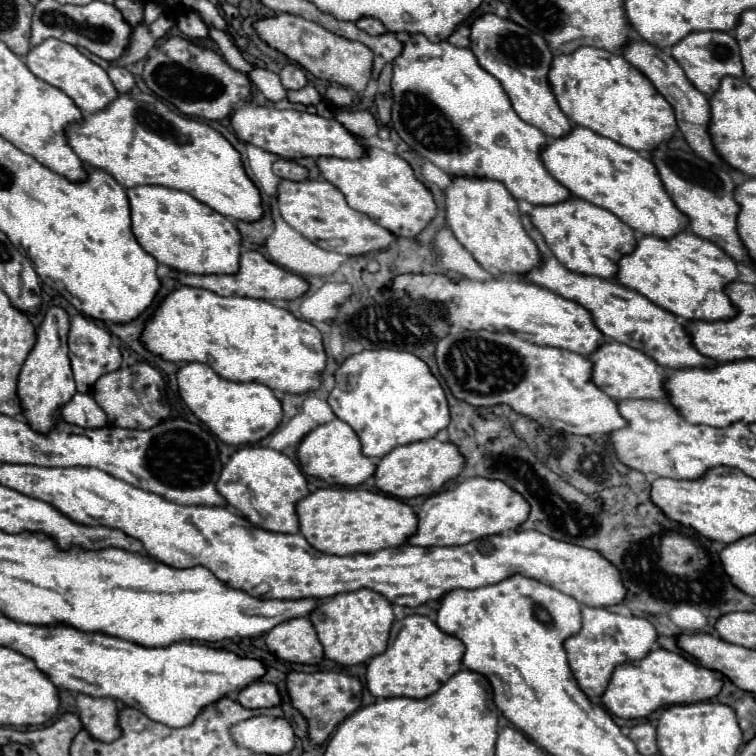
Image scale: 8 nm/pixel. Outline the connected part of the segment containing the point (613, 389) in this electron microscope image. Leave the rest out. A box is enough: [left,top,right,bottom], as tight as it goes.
[588,341,666,401]

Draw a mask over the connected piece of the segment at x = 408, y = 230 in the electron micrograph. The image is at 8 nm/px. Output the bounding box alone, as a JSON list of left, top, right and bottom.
[316,147,436,237]

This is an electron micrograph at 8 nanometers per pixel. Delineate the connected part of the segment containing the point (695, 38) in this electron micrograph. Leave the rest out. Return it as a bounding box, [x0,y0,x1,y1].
[670,31,742,95]

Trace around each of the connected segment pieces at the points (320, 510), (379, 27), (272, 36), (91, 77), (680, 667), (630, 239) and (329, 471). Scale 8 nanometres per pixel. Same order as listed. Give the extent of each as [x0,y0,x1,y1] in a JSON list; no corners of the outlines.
[[296,487,418,555],[356,17,386,35],[252,13,374,93],[24,39,118,113],[602,649,722,719],[530,197,636,279],[296,419,376,487]]

